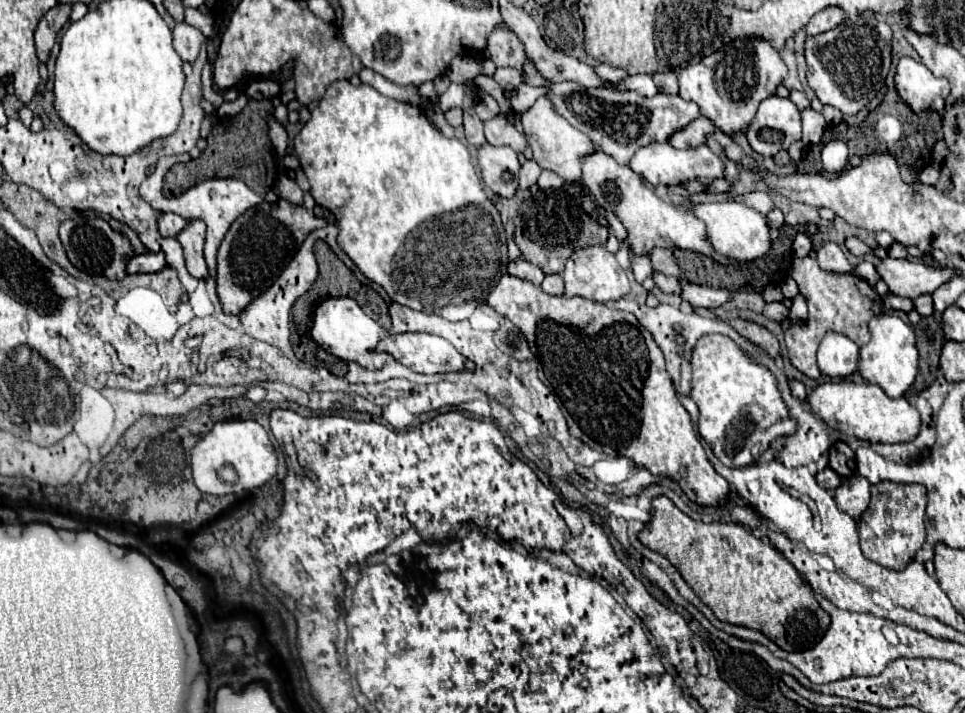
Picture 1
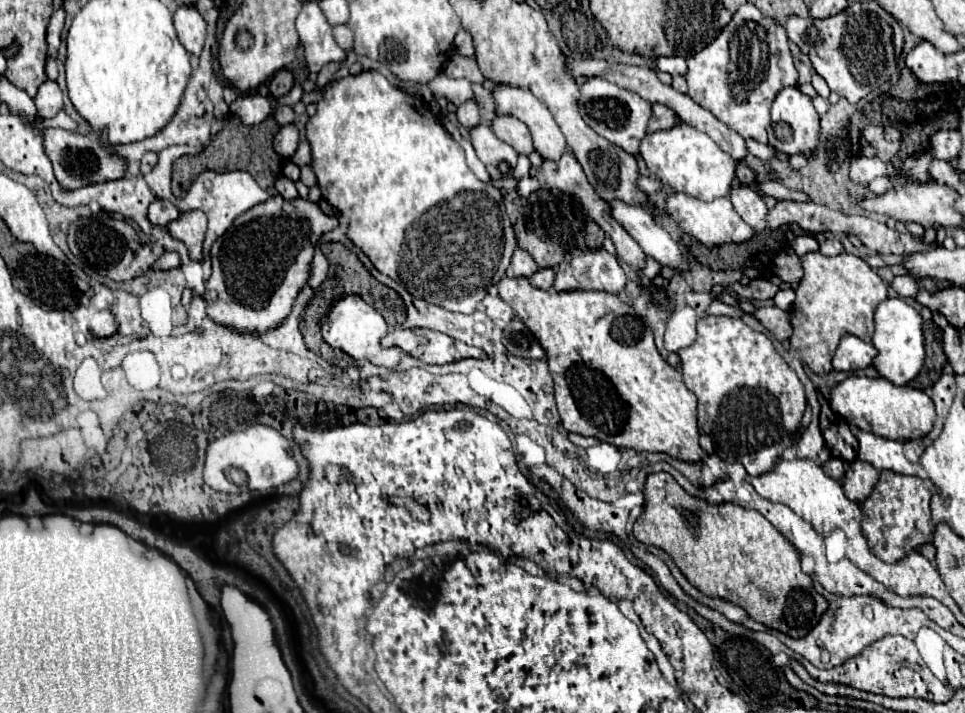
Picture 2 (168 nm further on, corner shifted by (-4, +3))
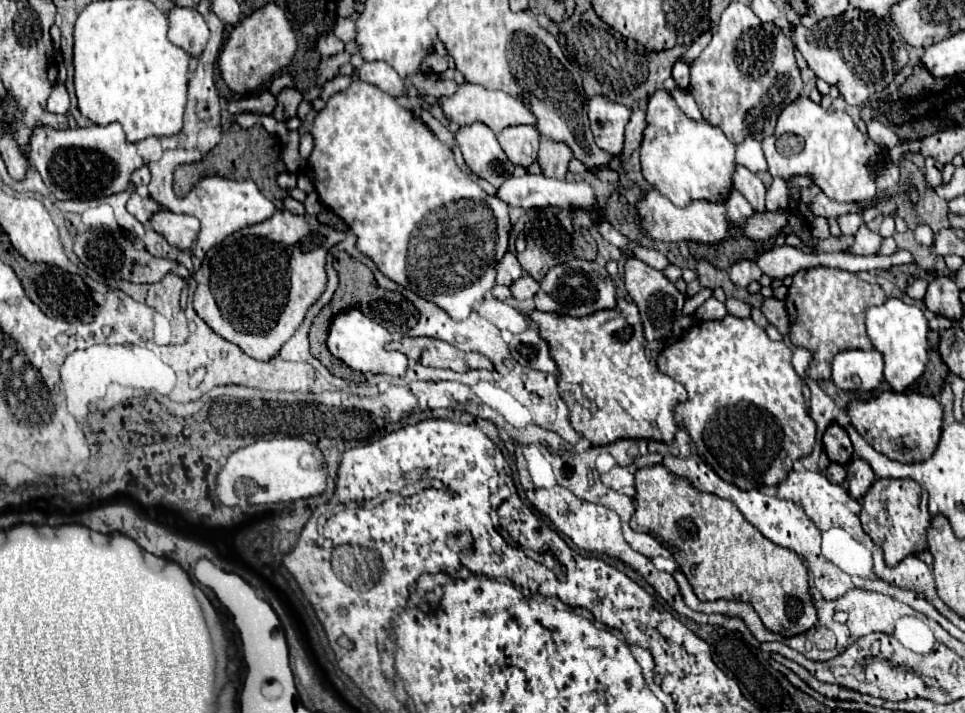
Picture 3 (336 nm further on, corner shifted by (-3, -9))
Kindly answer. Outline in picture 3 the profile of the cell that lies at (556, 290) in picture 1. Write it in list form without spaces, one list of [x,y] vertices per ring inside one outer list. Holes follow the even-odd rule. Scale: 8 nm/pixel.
[[[524,276],[524,278],[516,280],[510,286],[510,290],[512,290],[512,296],[516,300],[526,300],[526,298],[534,298],[536,296],[536,292],[540,290],[540,284],[532,276]]]

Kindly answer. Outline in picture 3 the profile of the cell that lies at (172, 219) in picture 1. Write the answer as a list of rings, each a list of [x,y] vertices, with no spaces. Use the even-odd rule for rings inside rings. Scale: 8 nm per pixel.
[[[134,194],[134,196],[130,198],[130,202],[128,202],[126,208],[128,208],[128,212],[130,212],[132,216],[136,216],[142,224],[148,224],[150,218],[152,218],[152,214],[160,212],[160,204],[158,204],[158,202],[154,202],[152,198],[140,198],[138,194]]]

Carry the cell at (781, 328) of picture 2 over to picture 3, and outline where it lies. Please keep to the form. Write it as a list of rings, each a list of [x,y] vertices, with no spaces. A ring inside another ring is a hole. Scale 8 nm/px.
[[[764,298],[764,304],[762,304],[762,314],[768,318],[768,322],[772,326],[776,326],[776,330],[786,336],[788,334],[788,314],[786,314],[786,308],[784,308],[784,302],[776,300],[776,298]]]

